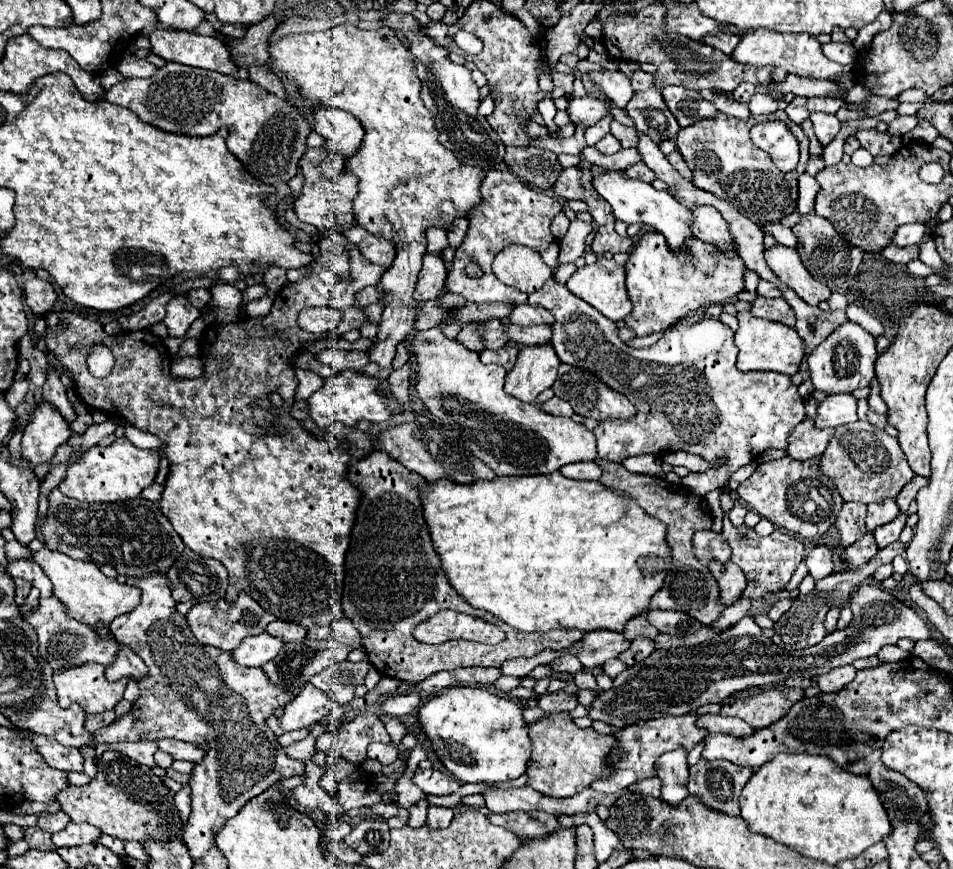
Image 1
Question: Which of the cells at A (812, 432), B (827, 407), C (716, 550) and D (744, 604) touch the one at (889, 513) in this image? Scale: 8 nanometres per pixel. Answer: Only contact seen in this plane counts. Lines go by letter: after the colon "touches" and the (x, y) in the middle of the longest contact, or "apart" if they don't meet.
A: apart
B: apart
C: apart
D: apart

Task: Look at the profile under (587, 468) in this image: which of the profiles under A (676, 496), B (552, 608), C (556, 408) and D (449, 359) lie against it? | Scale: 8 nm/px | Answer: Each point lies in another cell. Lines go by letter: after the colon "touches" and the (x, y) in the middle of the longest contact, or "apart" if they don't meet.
A: touches (601, 469)
B: touches (576, 479)
C: apart
D: touches (575, 462)

